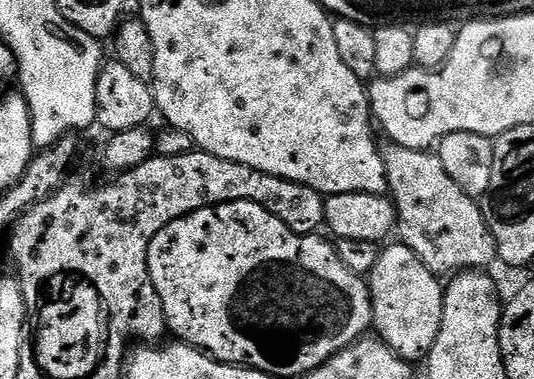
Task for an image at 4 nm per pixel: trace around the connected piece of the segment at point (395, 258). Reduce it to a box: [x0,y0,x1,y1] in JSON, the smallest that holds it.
[369,244,444,362]

